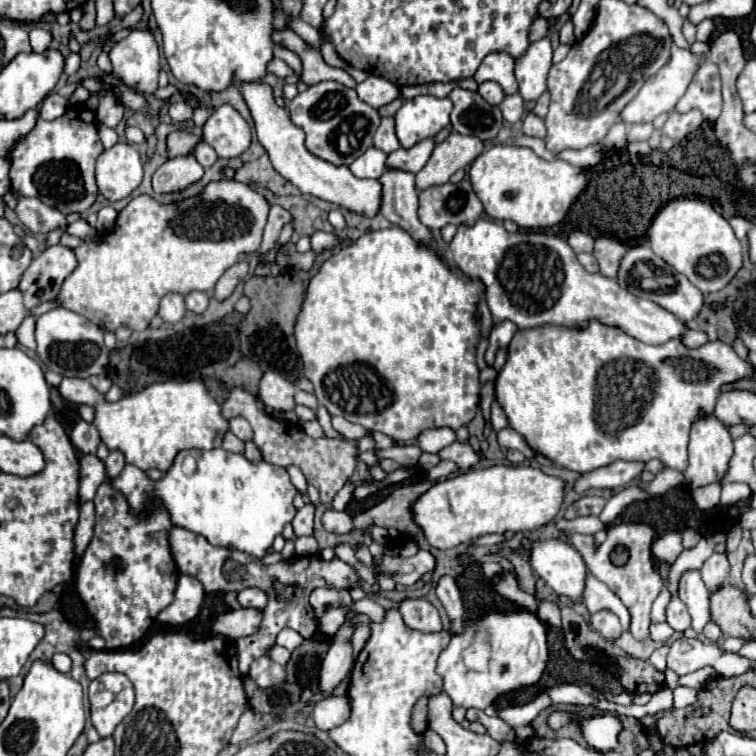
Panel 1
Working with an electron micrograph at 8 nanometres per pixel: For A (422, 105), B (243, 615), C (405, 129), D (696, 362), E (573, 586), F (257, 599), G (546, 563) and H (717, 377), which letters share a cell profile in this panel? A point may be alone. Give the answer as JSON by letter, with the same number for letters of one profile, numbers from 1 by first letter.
{"A":1,"B":2,"C":1,"D":3,"E":4,"F":5,"G":4,"H":3}

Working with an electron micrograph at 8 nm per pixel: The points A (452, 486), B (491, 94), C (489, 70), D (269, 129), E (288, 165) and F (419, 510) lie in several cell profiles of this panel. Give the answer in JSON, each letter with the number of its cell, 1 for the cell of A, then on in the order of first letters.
{"A":1,"B":2,"C":3,"D":4,"E":4,"F":1}

